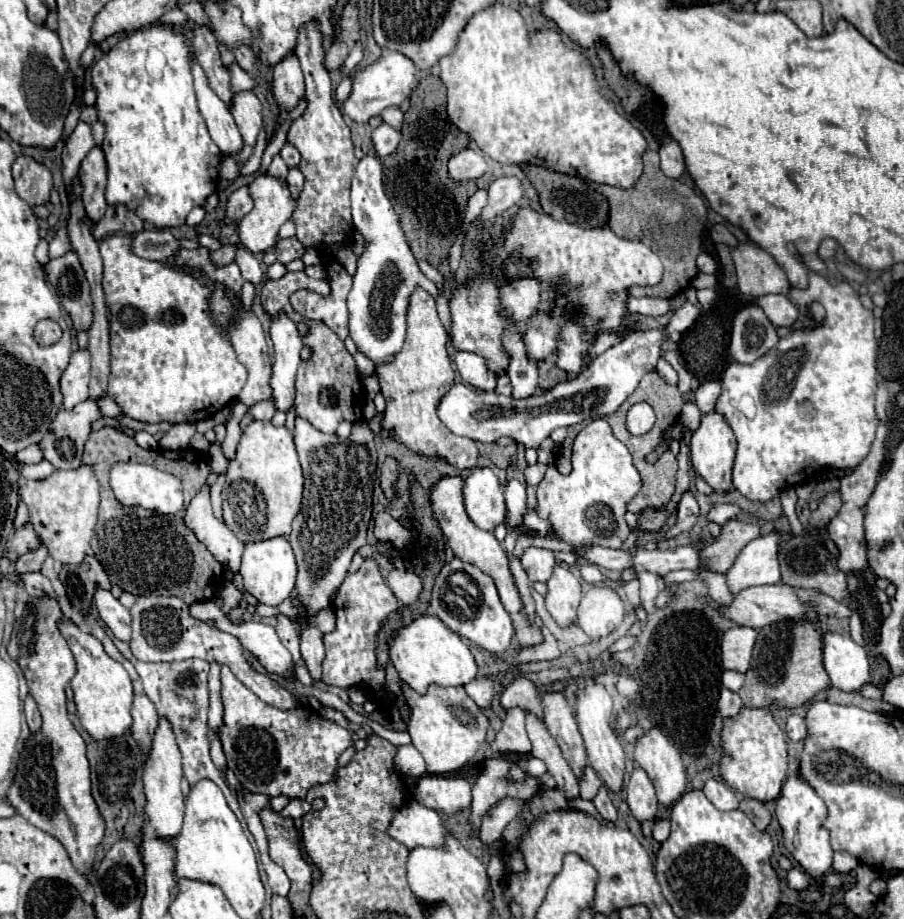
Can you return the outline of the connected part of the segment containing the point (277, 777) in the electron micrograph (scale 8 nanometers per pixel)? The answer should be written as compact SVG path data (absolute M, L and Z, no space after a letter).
M222 665L222 703L224 719L218 729L222 749L228 767L250 793L306 799L310 785L328 783L334 777L338 757L350 747L350 733L344 727L310 709L280 711L270 707L240 683L226 665Z

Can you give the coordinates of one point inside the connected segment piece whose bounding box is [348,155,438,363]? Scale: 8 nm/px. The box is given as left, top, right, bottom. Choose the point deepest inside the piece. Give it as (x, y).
(387, 274)

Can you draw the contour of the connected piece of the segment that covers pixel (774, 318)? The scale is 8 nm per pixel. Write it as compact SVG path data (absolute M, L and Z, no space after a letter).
M764 295L758 297L756 303L764 309L768 319L780 327L780 325L792 325L798 319L798 307L784 295Z

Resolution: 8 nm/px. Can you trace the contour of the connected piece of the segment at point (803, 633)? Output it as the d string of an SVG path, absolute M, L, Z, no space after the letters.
M786 621L760 629L754 647L754 665L746 673L746 681L738 693L748 709L794 709L824 691L828 683L828 673L822 667L822 631L818 629L818 621Z

